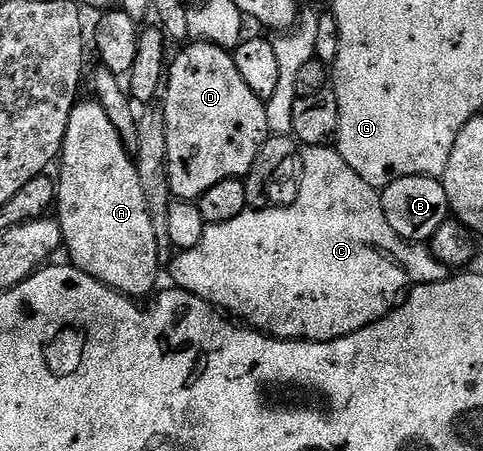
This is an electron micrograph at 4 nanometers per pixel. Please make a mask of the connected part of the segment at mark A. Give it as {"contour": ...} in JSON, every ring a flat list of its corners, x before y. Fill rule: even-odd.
{"contour":[[96,99,80,100,73,107,71,118,69,119,69,127,65,131,65,139,63,140,63,152,57,161,57,170,59,169,59,177,57,176,57,220,61,227,61,235,65,246,65,253,68,253,70,264,75,268,85,271,85,275,89,275,93,279,97,279,102,285,108,285,109,288,115,289,118,293,125,294,126,297,132,299,147,299,156,292,155,284,159,281,159,272,161,266,158,261,157,238,153,233,153,222,150,219,149,209,146,207,144,192,141,189,141,178,138,174,138,167,133,160,132,154,127,153,126,147,122,145,121,135,113,127,112,120,105,115,105,110,101,107,101,103]]}

